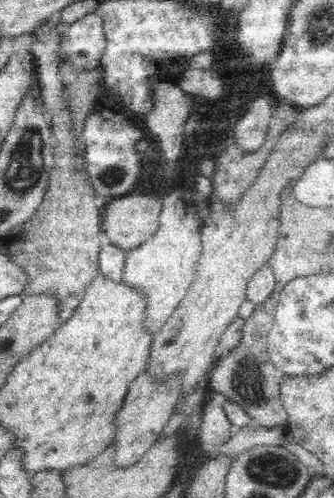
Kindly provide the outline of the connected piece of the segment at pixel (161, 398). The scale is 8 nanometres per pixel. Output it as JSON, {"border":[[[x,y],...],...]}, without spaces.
{"border":[[[145,370],[133,383],[130,383],[124,403],[115,413],[114,427],[117,432],[113,439],[116,445],[112,461],[114,467],[126,467],[137,463],[155,445],[162,429],[172,417],[181,394],[182,380],[178,376],[166,382],[156,382]]]}

